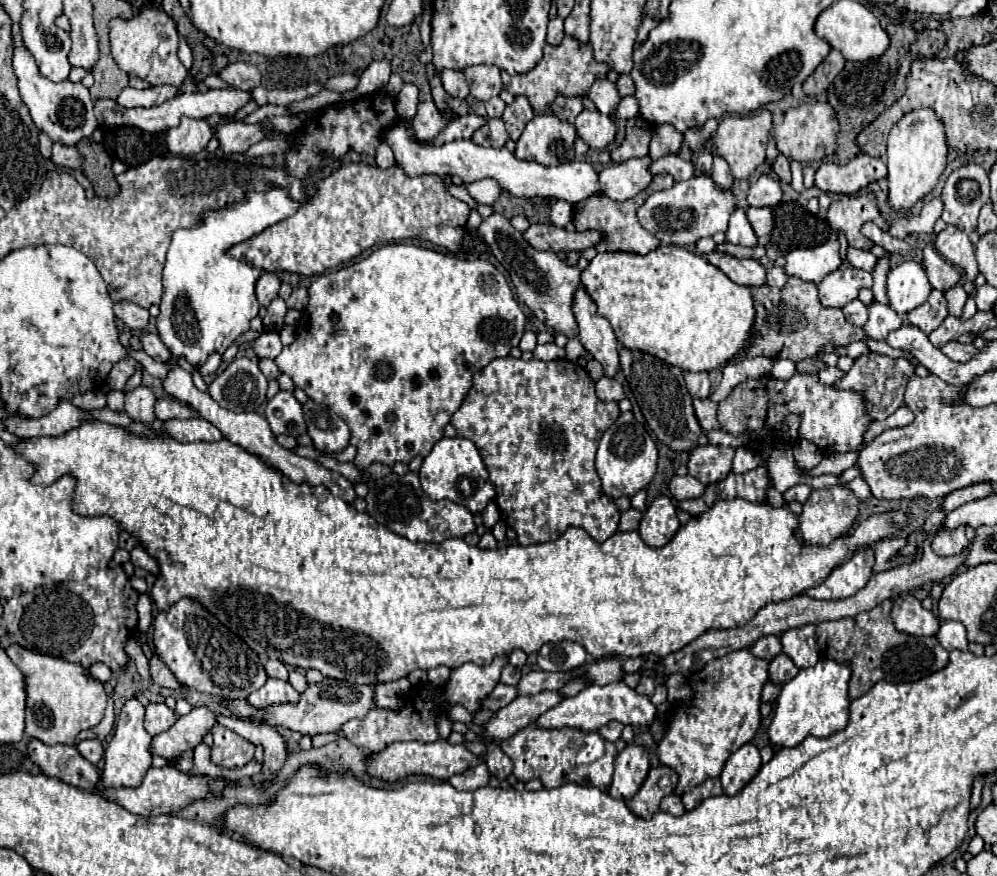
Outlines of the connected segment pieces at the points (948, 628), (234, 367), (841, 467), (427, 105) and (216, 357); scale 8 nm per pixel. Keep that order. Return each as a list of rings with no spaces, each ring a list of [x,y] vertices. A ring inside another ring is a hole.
[[[940,618],[940,630],[936,632],[938,642],[948,650],[968,650],[968,638],[966,638],[966,628],[962,622],[954,620],[942,620]]]
[[[242,356],[242,358],[234,358],[228,368],[224,372],[220,372],[212,384],[208,386],[208,394],[226,410],[232,412],[254,412],[258,410],[264,402],[266,402],[266,386],[268,380],[266,376],[260,372],[258,362]]]
[[[858,452],[830,454],[830,456],[826,456],[814,470],[806,472],[806,470],[800,470],[800,468],[798,468],[798,472],[800,472],[800,474],[812,474],[812,476],[822,476],[822,474],[834,474],[834,476],[838,476],[838,474],[842,474],[846,468],[850,468],[850,466],[854,464],[856,456],[858,456]]]
[[[432,100],[418,102],[418,112],[412,120],[412,130],[418,142],[434,142],[434,138],[454,120],[454,112],[442,112]]]
[[[214,353],[209,358],[207,361],[200,367],[200,374],[202,376],[213,374],[217,371],[219,368],[220,364],[222,362],[222,355],[218,353]]]

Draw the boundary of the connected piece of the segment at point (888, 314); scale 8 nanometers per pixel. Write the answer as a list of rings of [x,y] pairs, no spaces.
[[[874,302],[874,304],[868,308],[868,312],[870,312],[870,318],[868,318],[864,330],[866,330],[866,334],[868,334],[870,338],[874,338],[874,340],[884,340],[884,338],[888,336],[888,332],[900,328],[902,322],[904,322],[902,316],[898,316],[898,314],[896,314],[890,306],[886,306],[886,304]]]

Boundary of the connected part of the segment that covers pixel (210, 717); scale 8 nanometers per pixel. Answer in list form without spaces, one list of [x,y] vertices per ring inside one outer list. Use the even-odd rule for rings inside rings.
[[[206,706],[194,708],[190,714],[180,716],[172,728],[154,736],[150,752],[164,758],[176,758],[186,750],[194,750],[214,724],[216,714],[212,710]]]

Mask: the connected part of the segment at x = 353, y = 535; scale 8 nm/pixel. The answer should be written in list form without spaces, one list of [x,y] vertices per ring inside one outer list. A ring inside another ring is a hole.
[[[94,420],[92,424],[84,422],[80,428],[70,430],[68,434],[64,434],[60,438],[30,438],[22,444],[14,444],[14,448],[30,464],[36,466],[38,472],[32,478],[34,484],[54,482],[64,472],[72,474],[78,482],[76,498],[74,498],[76,514],[112,516],[114,520],[120,522],[120,526],[124,530],[128,530],[132,536],[136,536],[146,546],[148,554],[154,556],[160,564],[160,576],[152,588],[152,600],[160,610],[168,610],[172,604],[176,604],[182,598],[196,598],[224,626],[228,626],[234,634],[238,634],[260,658],[272,658],[276,652],[278,660],[282,660],[284,664],[298,666],[304,670],[316,668],[322,672],[322,676],[356,682],[356,684],[370,684],[370,686],[374,686],[378,682],[390,682],[390,680],[404,678],[414,668],[430,670],[440,664],[444,664],[448,668],[458,668],[464,662],[474,662],[474,664],[482,666],[482,664],[490,664],[494,656],[510,654],[516,648],[522,648],[526,654],[530,654],[530,652],[538,652],[544,646],[544,642],[560,642],[560,640],[580,642],[594,660],[600,660],[600,658],[612,656],[612,654],[616,654],[616,658],[622,658],[622,660],[638,658],[642,654],[654,654],[658,658],[664,658],[664,654],[682,650],[684,646],[688,646],[688,642],[692,642],[692,638],[698,638],[700,634],[704,634],[712,628],[744,626],[748,620],[754,618],[754,614],[762,606],[766,606],[770,602],[780,602],[780,600],[792,598],[796,594],[806,592],[808,588],[820,586],[820,582],[824,582],[824,578],[828,578],[828,574],[836,566],[840,566],[840,562],[846,562],[848,558],[852,558],[852,554],[876,544],[878,540],[898,534],[912,520],[912,512],[902,512],[902,510],[872,514],[864,522],[858,522],[858,526],[854,528],[854,532],[850,536],[842,534],[828,546],[812,546],[812,544],[806,544],[800,536],[796,536],[796,530],[800,526],[798,514],[794,514],[788,506],[774,508],[768,502],[752,504],[742,498],[734,498],[734,500],[718,500],[714,504],[714,508],[710,508],[708,512],[700,514],[698,518],[690,518],[684,526],[678,528],[674,538],[662,548],[646,546],[638,532],[616,532],[612,538],[598,544],[582,528],[568,528],[558,540],[552,540],[546,544],[504,546],[504,548],[496,548],[496,550],[480,550],[478,546],[466,544],[462,538],[448,538],[440,544],[410,542],[408,538],[388,530],[386,526],[380,526],[372,516],[354,512],[354,506],[346,504],[340,496],[334,496],[326,486],[294,484],[286,476],[282,476],[278,470],[268,468],[256,456],[248,454],[244,448],[240,448],[228,440],[182,444],[182,442],[176,442],[174,438],[138,438],[138,436],[126,434],[118,426]]]

